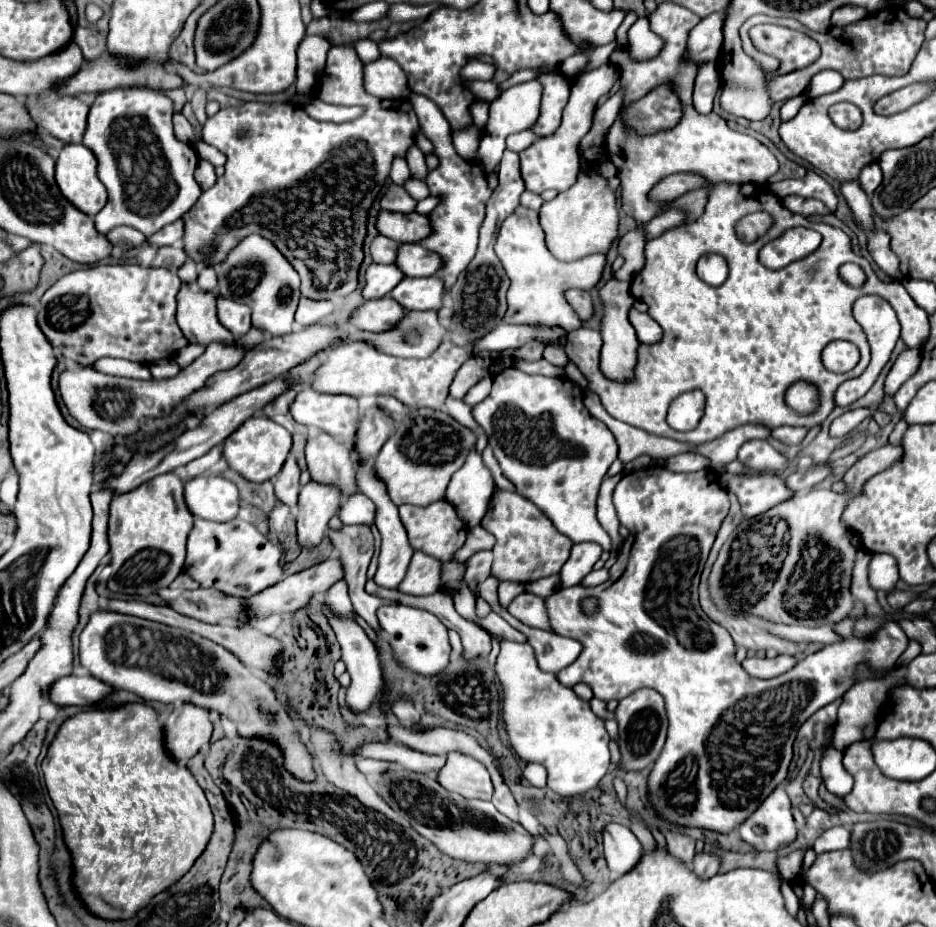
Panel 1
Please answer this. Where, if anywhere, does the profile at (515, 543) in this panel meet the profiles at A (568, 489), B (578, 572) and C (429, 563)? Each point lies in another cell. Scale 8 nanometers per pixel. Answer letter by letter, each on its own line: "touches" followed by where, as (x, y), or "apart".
A: touches (545, 515)
B: touches (567, 559)
C: apart

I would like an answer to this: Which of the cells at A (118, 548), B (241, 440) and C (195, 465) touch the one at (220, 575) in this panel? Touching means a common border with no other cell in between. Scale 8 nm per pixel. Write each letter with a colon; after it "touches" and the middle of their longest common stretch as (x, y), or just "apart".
A: touches (185, 544)
B: apart
C: apart

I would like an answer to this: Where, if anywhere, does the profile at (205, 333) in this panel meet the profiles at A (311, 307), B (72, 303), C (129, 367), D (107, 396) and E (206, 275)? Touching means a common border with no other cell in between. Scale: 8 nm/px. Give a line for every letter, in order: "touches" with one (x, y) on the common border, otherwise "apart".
A: apart
B: touches (176, 318)
C: apart
D: touches (221, 344)
E: touches (205, 290)

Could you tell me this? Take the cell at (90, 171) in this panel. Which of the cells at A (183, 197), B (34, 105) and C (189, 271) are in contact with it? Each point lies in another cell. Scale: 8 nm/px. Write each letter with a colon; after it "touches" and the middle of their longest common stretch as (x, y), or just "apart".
A: touches (97, 176)
B: touches (74, 142)
C: apart

